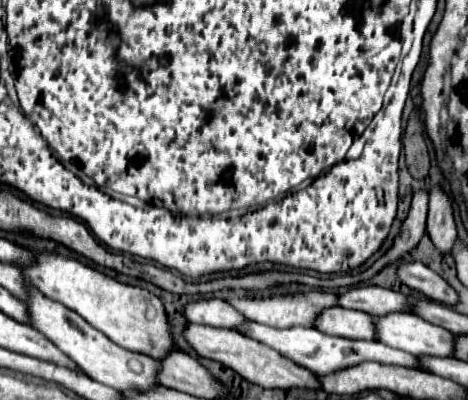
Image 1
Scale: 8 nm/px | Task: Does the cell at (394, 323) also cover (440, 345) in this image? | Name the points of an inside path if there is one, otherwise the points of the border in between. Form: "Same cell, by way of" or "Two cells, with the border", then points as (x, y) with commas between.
Same cell, by way of (417, 333)

